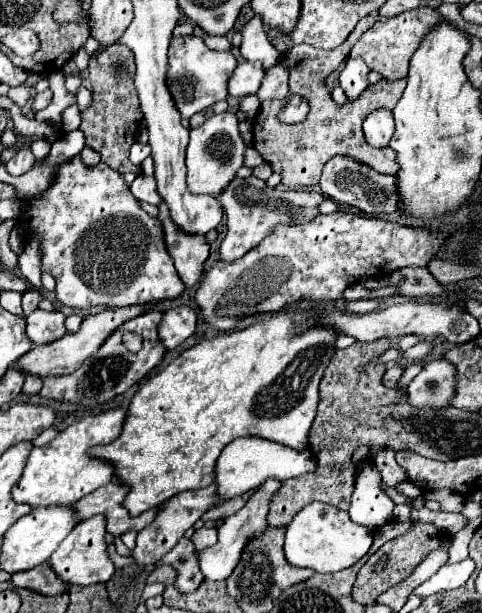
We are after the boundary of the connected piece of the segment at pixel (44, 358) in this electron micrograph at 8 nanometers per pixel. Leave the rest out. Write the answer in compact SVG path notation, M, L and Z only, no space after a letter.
M147 303L147 305L129 305L125 309L107 309L107 311L101 311L97 315L89 315L83 319L79 331L75 333L67 333L63 335L61 339L49 343L49 345L37 345L33 347L29 353L23 355L23 359L17 361L17 367L21 367L25 373L31 373L31 375L37 375L37 377L45 377L45 375L67 375L67 373L73 373L77 367L81 367L81 363L95 355L99 351L99 347L105 343L105 339L115 331L119 329L125 321L149 311L153 305Z

